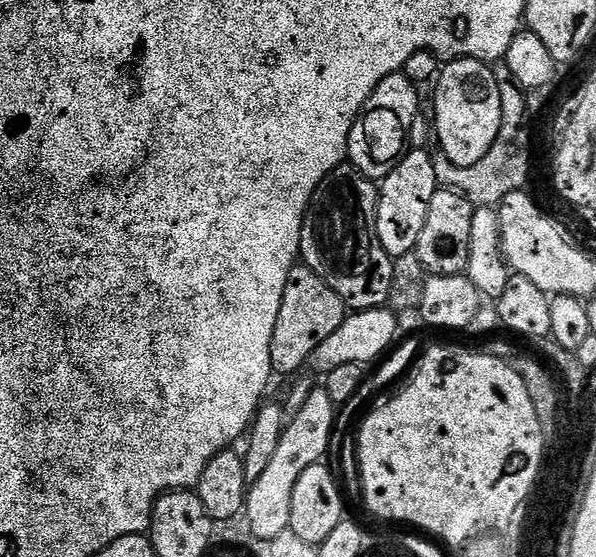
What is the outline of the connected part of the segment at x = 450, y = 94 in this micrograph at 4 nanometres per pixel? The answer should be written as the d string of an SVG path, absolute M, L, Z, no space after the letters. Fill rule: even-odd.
M455 58L441 67L434 88L432 128L439 134L442 152L452 164L472 167L484 160L500 132L500 88L494 70L485 62L477 62L475 58Z

